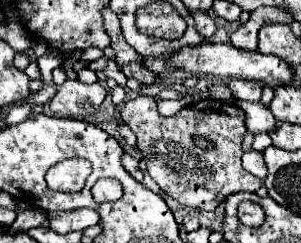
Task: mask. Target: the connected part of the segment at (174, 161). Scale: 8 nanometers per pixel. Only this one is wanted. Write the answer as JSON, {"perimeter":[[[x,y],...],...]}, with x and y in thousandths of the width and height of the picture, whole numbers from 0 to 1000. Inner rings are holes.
{"perimeter":[[[468,391],[399,444],[405,502],[452,551],[458,617],[478,642],[505,741],[611,848],[718,864],[718,848],[784,790],[844,790],[877,765],[877,741],[837,724],[804,691],[804,568],[817,551],[811,461],[724,412],[671,412],[631,428],[571,486],[538,477],[508,399]],[[638,560],[684,560],[711,584],[704,626],[645,609]]]}

